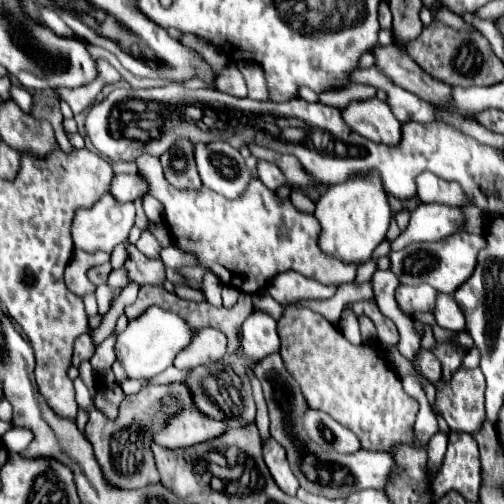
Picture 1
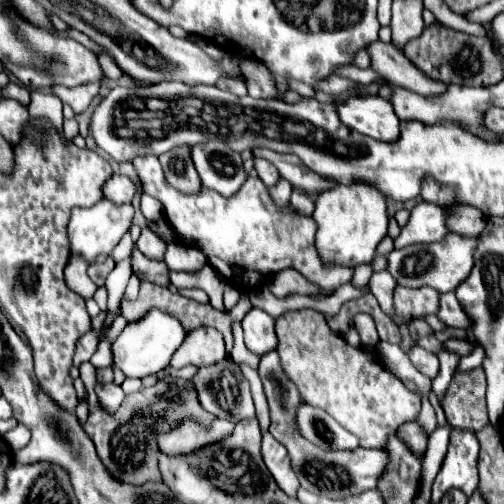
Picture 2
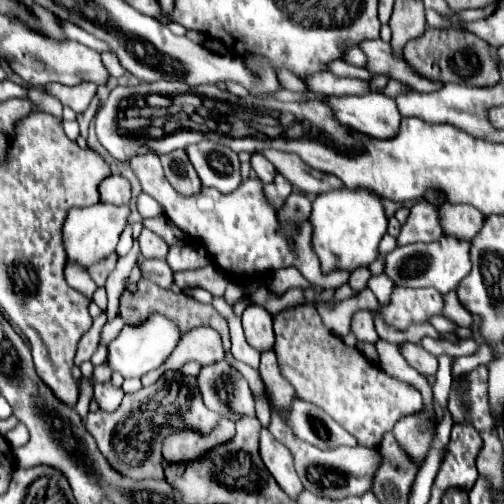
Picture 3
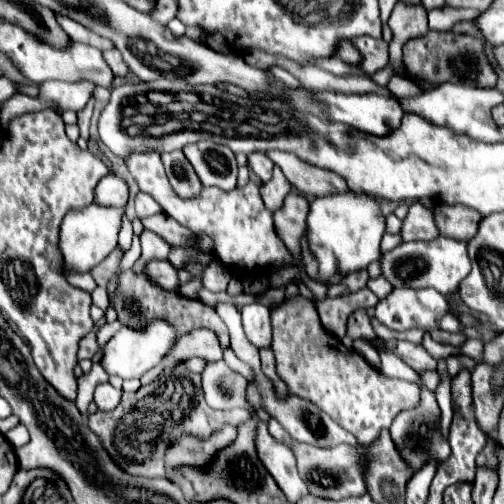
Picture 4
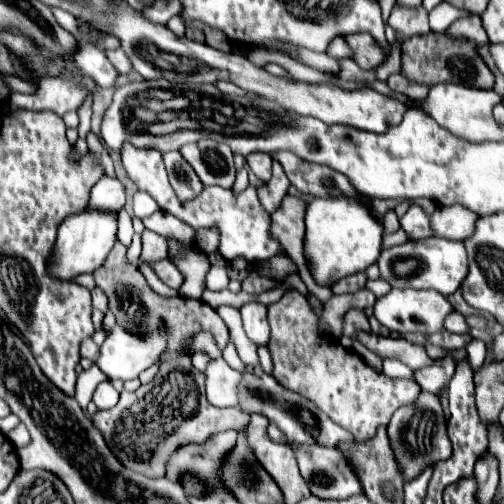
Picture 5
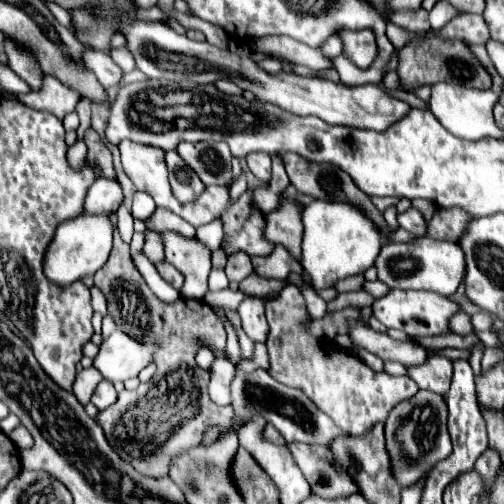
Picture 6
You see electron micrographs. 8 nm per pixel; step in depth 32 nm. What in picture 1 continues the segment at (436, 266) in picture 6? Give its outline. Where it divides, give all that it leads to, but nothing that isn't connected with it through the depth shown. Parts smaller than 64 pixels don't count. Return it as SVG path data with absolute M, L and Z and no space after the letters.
M456 232L456 236L450 236L448 240L438 242L412 242L400 252L392 252L392 272L400 278L402 284L430 284L438 292L452 294L456 292L474 272L478 264L480 250L486 248L486 240L482 234L468 234L468 232Z

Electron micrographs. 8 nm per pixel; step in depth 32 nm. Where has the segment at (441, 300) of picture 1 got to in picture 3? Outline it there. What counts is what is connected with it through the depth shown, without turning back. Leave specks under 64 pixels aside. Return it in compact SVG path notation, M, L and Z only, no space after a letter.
M448 292L442 296L444 298L444 312L442 316L454 322L460 328L470 328L472 326L472 316L466 312L466 308L456 300L454 292Z

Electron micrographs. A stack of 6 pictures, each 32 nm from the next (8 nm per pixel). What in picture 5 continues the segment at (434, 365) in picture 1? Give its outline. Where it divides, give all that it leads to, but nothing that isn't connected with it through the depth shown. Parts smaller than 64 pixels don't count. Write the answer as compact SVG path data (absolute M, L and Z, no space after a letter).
M358 332L356 336L362 344L366 344L372 352L380 354L380 356L392 356L402 360L406 366L410 366L412 370L420 370L426 366L432 366L434 360L426 354L424 346L416 346L408 340L400 340L400 338L384 338L378 334L366 334L366 332Z

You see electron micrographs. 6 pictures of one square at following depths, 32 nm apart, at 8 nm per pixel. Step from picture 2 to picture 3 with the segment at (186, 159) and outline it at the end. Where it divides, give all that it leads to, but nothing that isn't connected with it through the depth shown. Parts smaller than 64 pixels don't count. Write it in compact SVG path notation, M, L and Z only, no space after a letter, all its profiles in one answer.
M172 150L164 156L160 156L166 180L176 188L176 192L184 196L192 196L200 192L200 178L186 154L186 150Z

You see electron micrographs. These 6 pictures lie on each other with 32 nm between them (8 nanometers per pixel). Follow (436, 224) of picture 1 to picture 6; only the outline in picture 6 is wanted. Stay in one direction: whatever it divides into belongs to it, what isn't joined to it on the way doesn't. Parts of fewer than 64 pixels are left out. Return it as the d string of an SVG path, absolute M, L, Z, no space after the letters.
M410 206L404 214L398 216L398 224L400 224L400 228L408 230L408 232L414 234L416 238L426 236L426 230L428 230L426 218L424 218L424 216L420 214L420 210L416 210L414 206Z

